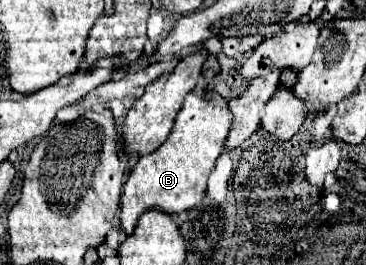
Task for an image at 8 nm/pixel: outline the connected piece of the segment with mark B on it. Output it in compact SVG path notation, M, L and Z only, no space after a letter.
M200 91L188 93L180 113L176 115L172 133L164 145L138 159L136 167L130 171L128 181L124 183L122 203L120 203L120 227L130 235L140 215L148 209L158 209L168 215L178 215L182 211L194 209L200 205L206 193L206 181L216 165L216 159L222 153L224 141L228 137L232 115L226 107L226 101L210 91L202 95Z

